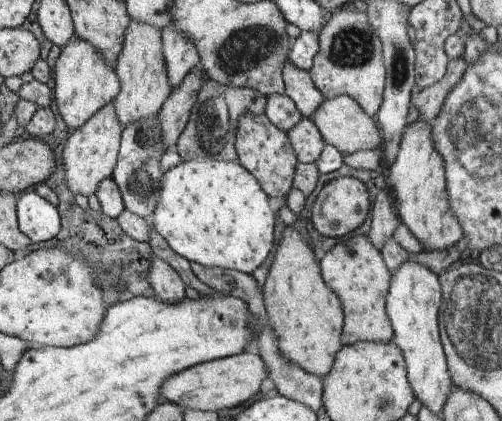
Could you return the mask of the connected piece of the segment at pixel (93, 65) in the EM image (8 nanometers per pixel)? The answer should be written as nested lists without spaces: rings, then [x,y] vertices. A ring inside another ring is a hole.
[[[76,35],[70,43],[61,47],[54,77],[56,85],[54,85],[53,98],[70,132],[84,126],[102,107],[113,102],[121,93],[121,79],[117,75],[115,67],[105,60],[101,51],[92,43],[80,39]]]

